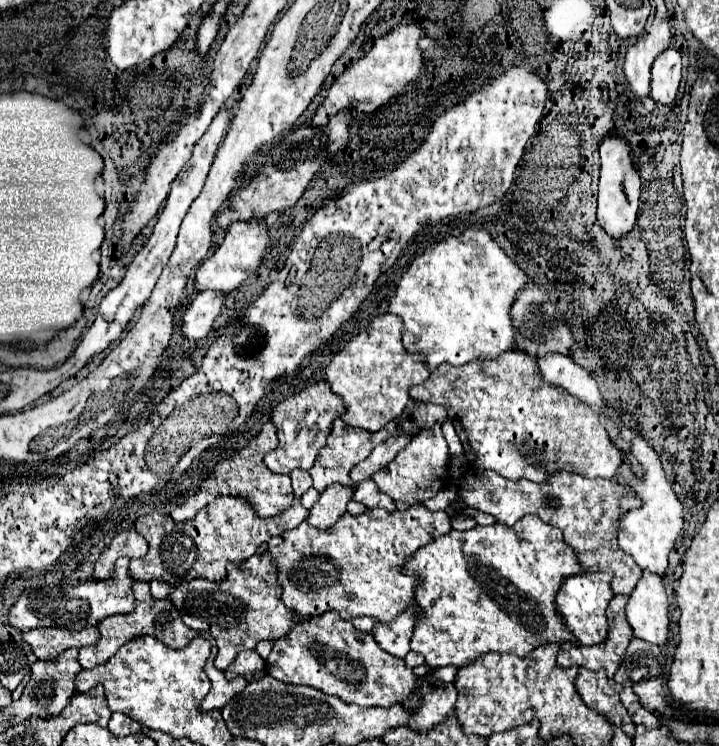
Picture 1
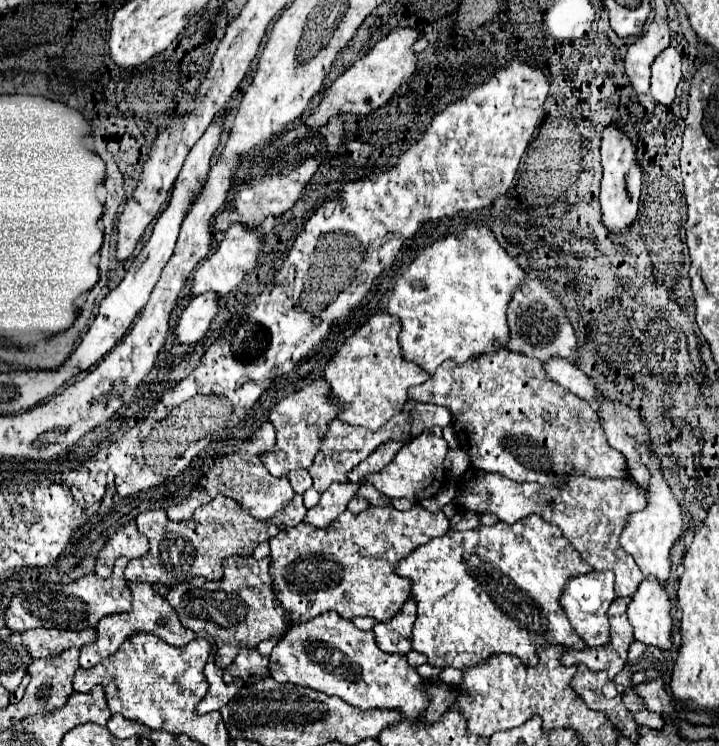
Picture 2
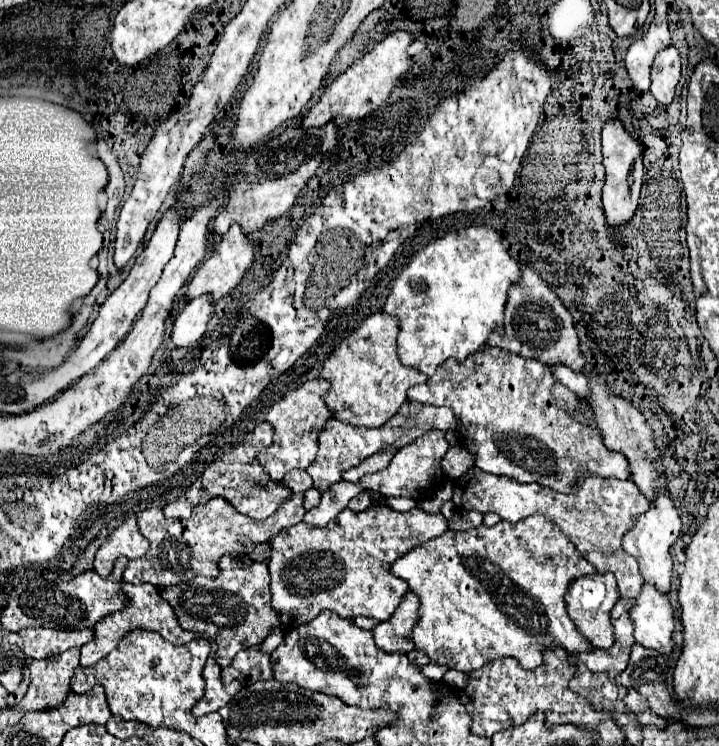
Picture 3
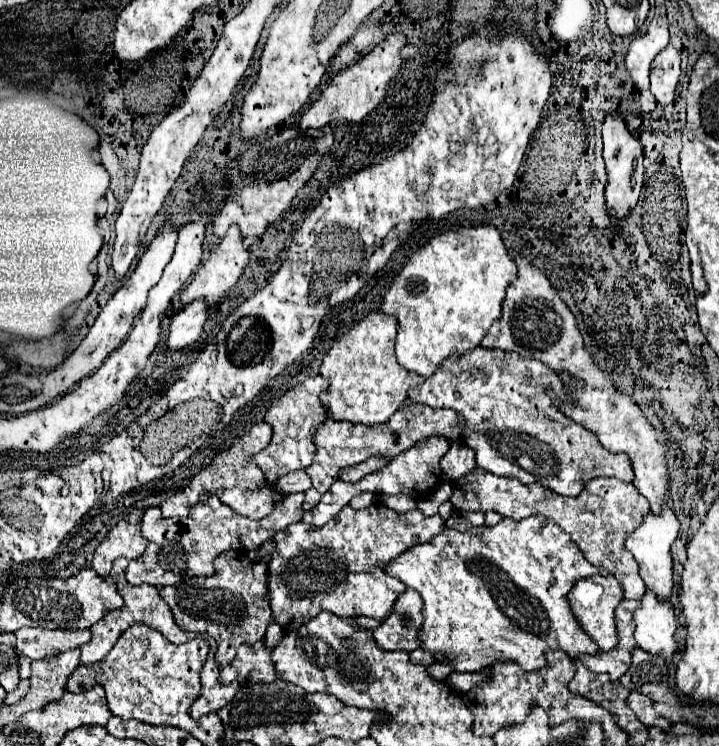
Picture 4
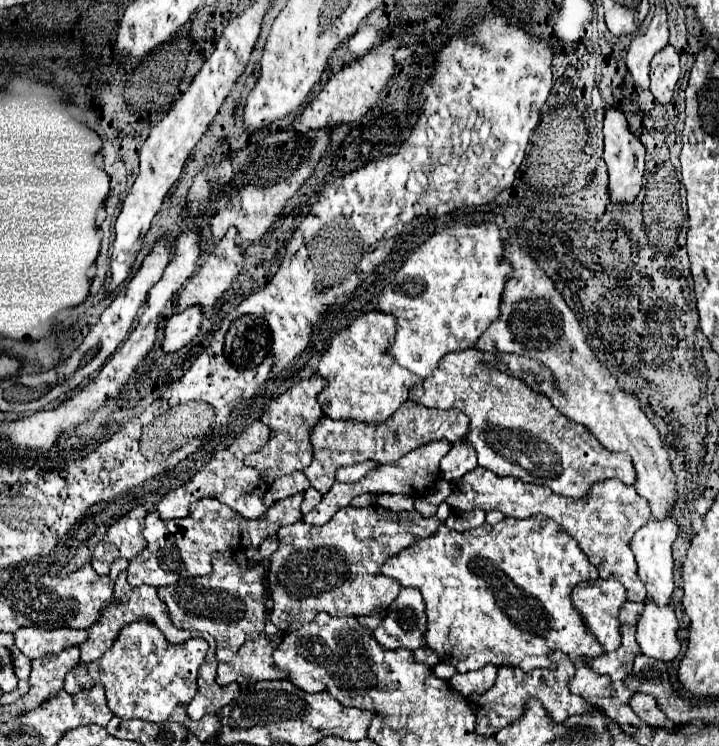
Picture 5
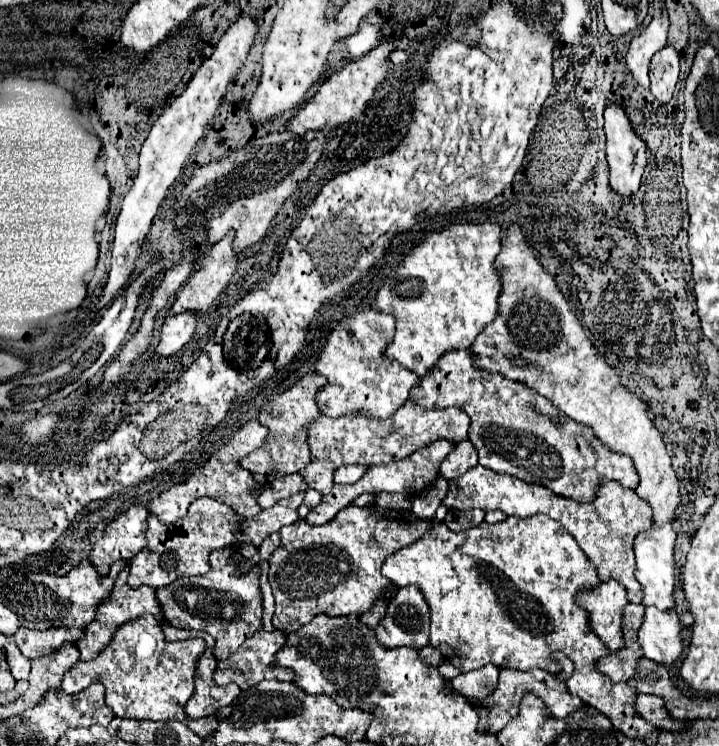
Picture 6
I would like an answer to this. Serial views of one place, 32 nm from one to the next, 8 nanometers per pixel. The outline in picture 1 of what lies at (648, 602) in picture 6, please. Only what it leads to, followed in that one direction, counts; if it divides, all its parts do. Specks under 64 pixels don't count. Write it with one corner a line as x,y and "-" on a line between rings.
624,432
624,440
632,442
632,452
638,458
638,462
644,468
644,478
634,478
632,476
632,468
628,462
624,462
624,468
620,468
620,476
616,476
622,484
628,484
630,488
636,488
636,494
644,500
644,506
638,510
628,512
628,516
624,516
624,520
620,522
620,532
618,532
618,546
630,554
636,564
642,570
648,570
652,574
658,574
660,578
666,576
666,568
668,568
668,554
674,548
678,536
682,534
682,504
676,498
674,490
670,488
662,464
654,452
654,448
648,444
648,440
644,440
640,434
634,432

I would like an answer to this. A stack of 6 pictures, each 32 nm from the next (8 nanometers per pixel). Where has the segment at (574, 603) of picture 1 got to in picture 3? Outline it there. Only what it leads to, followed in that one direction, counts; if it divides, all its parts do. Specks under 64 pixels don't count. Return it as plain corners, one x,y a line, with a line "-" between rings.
610,572
584,576
584,578
578,578
570,584
570,588
566,592
568,614
572,616
576,628
590,640
592,646
598,646
598,648
606,650
606,648
612,648
612,644
616,642
614,626
612,626
612,620
610,620
610,610
614,608
618,598
620,598
620,594
618,594
616,578

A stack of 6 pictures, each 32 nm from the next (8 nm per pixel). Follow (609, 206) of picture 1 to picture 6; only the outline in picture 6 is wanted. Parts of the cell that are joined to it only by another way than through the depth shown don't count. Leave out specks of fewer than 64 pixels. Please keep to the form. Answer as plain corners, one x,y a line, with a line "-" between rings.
608,104
604,110
604,132
606,132
606,156
610,164
610,186
620,196
632,196
638,186
642,172
646,168
646,144
634,134
632,124
620,104

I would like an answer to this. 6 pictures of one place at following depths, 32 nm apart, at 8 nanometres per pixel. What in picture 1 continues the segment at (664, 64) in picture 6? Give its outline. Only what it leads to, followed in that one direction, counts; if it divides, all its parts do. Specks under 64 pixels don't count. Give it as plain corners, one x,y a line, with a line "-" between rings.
676,48
662,52
652,64
652,98
660,104
672,104
682,80
682,62

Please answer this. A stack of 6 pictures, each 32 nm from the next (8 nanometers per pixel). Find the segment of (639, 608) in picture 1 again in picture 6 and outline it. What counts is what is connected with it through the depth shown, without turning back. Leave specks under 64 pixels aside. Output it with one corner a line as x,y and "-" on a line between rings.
646,608
646,618
638,632
638,642
656,664
674,664
684,650
680,638
682,626
676,612
660,612
658,608

